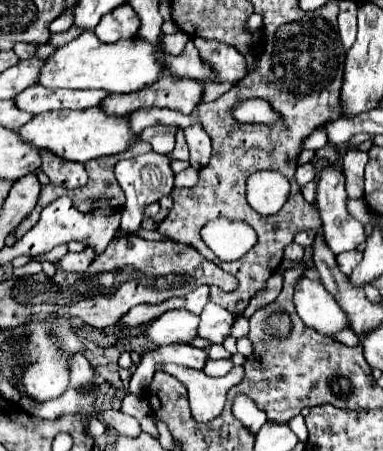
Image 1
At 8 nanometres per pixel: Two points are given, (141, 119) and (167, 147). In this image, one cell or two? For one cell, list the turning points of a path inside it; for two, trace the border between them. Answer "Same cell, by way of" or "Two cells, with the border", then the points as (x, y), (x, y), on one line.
Two cells, with the border (139, 135), (145, 129), (154, 126), (172, 125), (177, 126), (177, 129)

